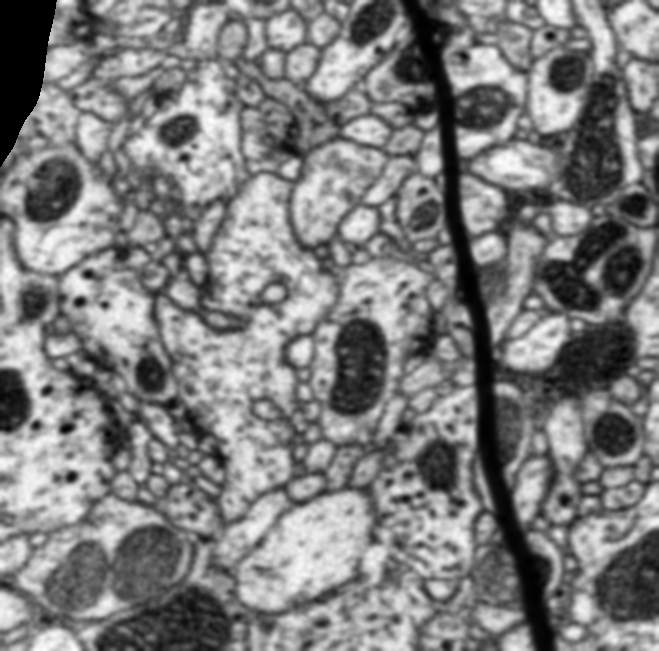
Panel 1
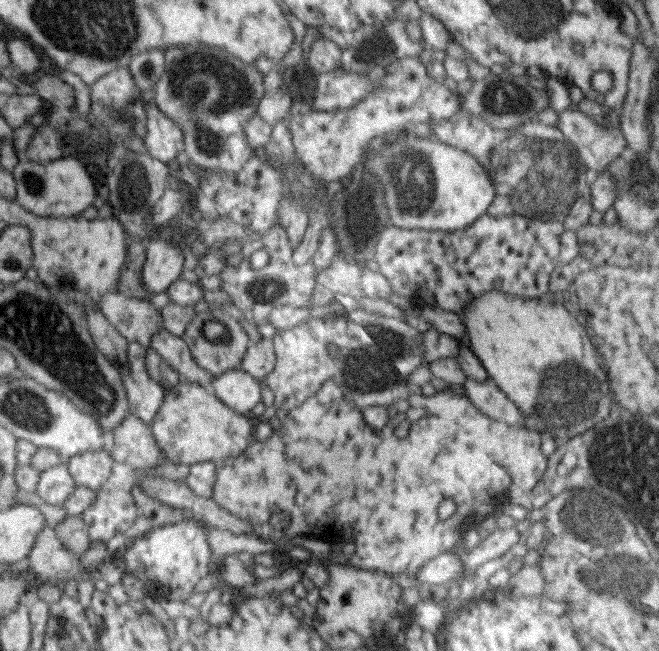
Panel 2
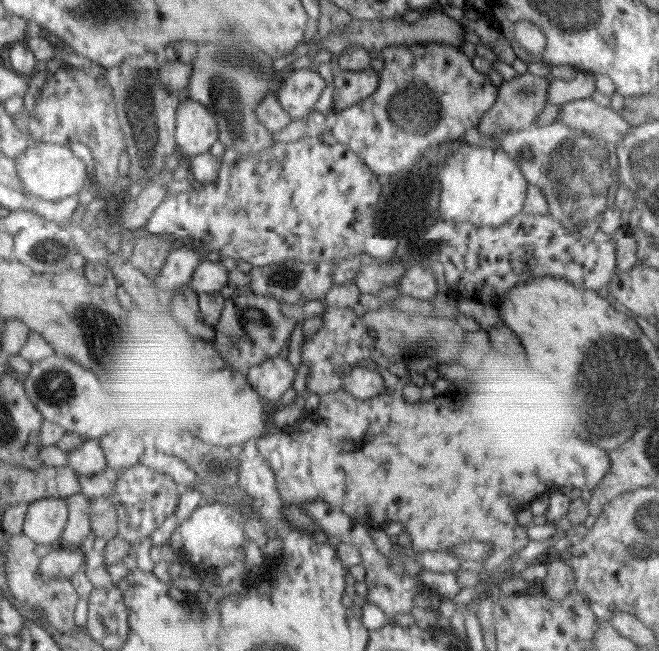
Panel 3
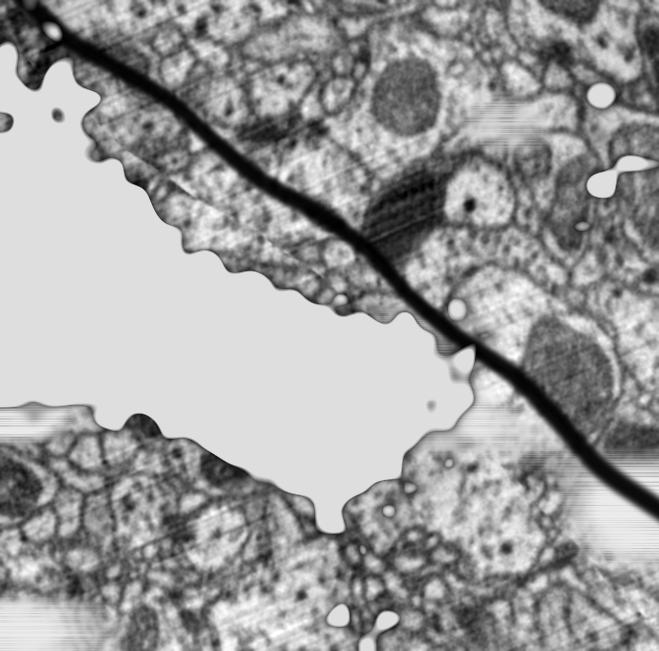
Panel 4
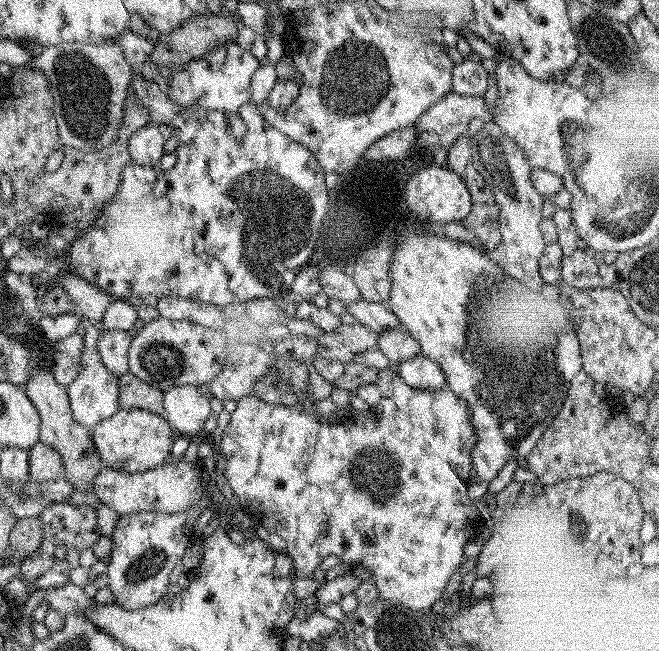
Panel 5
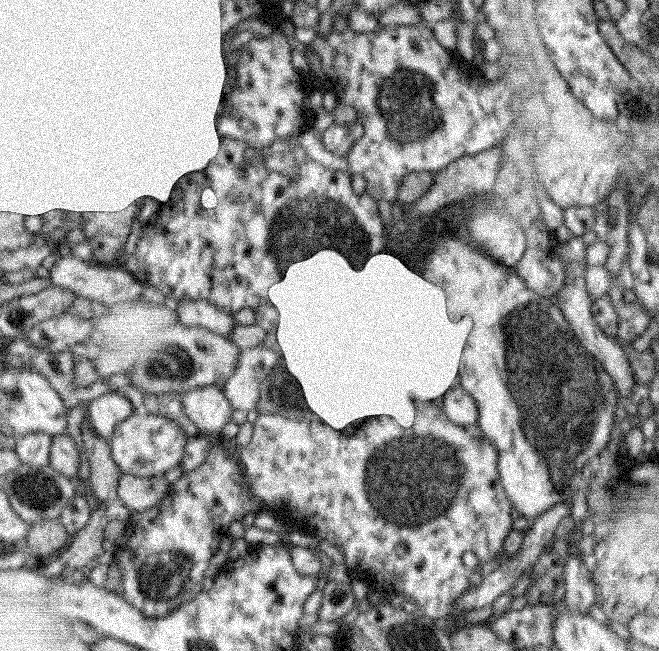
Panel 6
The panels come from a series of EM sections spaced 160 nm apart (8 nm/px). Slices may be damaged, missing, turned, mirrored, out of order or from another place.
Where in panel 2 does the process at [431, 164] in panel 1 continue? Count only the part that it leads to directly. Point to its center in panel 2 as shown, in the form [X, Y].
[137, 320]

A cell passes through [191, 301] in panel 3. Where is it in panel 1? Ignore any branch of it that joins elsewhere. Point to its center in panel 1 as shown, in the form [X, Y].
[396, 170]

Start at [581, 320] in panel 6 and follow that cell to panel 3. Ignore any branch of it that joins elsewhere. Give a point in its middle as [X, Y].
[578, 172]

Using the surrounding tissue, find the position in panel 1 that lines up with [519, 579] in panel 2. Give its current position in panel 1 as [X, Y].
[117, 464]

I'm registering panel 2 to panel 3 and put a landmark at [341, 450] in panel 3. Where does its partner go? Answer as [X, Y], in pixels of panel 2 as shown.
[299, 467]

